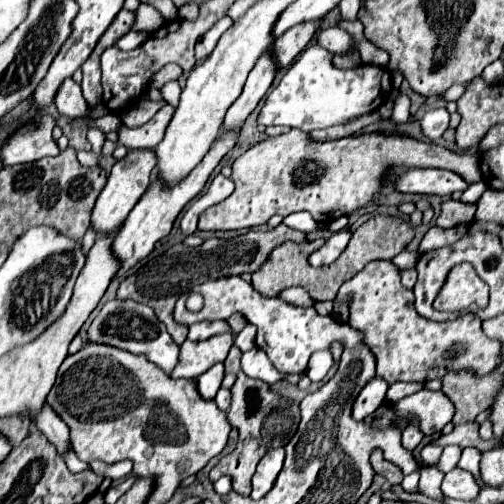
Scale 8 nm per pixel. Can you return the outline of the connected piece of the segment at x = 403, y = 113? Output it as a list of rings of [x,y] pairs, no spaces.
[[[400,92],[397,96],[397,100],[395,100],[395,106],[393,106],[393,114],[391,114],[391,122],[395,122],[395,124],[403,124],[403,122],[407,122],[409,120],[409,98],[407,98],[407,94],[403,94]]]

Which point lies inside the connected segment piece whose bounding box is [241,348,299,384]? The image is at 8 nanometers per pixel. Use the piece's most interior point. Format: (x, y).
(254, 363)

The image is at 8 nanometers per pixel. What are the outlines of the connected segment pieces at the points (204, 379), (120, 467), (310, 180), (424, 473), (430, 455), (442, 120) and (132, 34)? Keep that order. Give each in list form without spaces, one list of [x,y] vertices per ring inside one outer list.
[[[215,364],[213,368],[209,368],[207,372],[203,372],[203,374],[199,376],[197,390],[199,390],[199,394],[201,394],[203,400],[213,400],[213,398],[215,398],[217,390],[221,388],[223,376],[225,376],[223,364]]]
[[[89,462],[89,468],[95,474],[103,474],[105,478],[125,478],[131,474],[133,464],[131,462],[117,462],[117,464],[103,464],[103,462]]]
[[[289,130],[287,134],[265,138],[233,162],[233,194],[221,204],[207,208],[199,216],[199,230],[241,230],[265,226],[271,216],[289,216],[307,210],[317,222],[329,224],[339,216],[365,206],[381,186],[381,176],[391,166],[421,168],[435,166],[457,172],[465,182],[483,182],[479,172],[479,158],[475,154],[457,154],[433,142],[419,142],[415,138],[381,136],[377,132],[347,136],[331,142],[313,142],[303,130]]]
[[[435,466],[421,470],[419,488],[421,488],[423,494],[427,494],[429,498],[435,498],[435,500],[441,498],[441,490],[439,490],[439,470],[437,470]]]
[[[427,445],[421,451],[422,460],[429,465],[436,465],[439,461],[439,458],[442,454],[442,447],[436,445]]]
[[[437,108],[437,110],[429,110],[423,118],[421,118],[421,132],[423,136],[427,136],[429,140],[437,140],[443,136],[443,132],[449,126],[449,114],[445,108]]]
[[[129,31],[118,40],[116,46],[120,50],[129,51],[139,47],[147,38],[146,32]]]

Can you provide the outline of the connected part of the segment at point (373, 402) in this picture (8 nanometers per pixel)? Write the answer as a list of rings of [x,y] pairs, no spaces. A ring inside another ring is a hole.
[[[373,378],[361,390],[361,396],[355,400],[353,418],[363,420],[363,418],[371,416],[379,408],[379,404],[385,402],[385,394],[387,394],[387,384],[383,384],[383,380],[379,380],[379,378]]]

